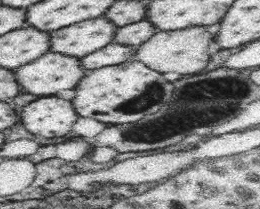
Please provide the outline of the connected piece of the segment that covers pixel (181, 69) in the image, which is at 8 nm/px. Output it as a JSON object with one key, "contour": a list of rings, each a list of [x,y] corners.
{"contour":[[[191,26],[183,30],[158,30],[149,40],[137,46],[133,59],[161,74],[169,73],[176,77],[196,75],[211,62],[211,44],[214,36],[209,26]]]}

